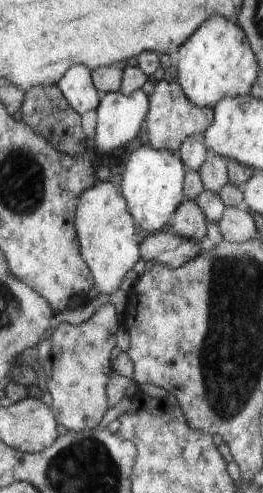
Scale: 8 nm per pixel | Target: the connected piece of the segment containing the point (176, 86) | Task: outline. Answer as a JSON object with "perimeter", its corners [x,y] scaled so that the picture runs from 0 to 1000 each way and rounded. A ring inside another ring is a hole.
{"perimeter":[[[620,162],[589,166],[589,172],[589,185],[563,197],[574,215],[559,241],[551,241],[567,292],[586,302],[677,312],[703,284],[719,278],[776,276],[776,268],[810,252],[817,221],[738,213],[677,164],[635,166]]]}

